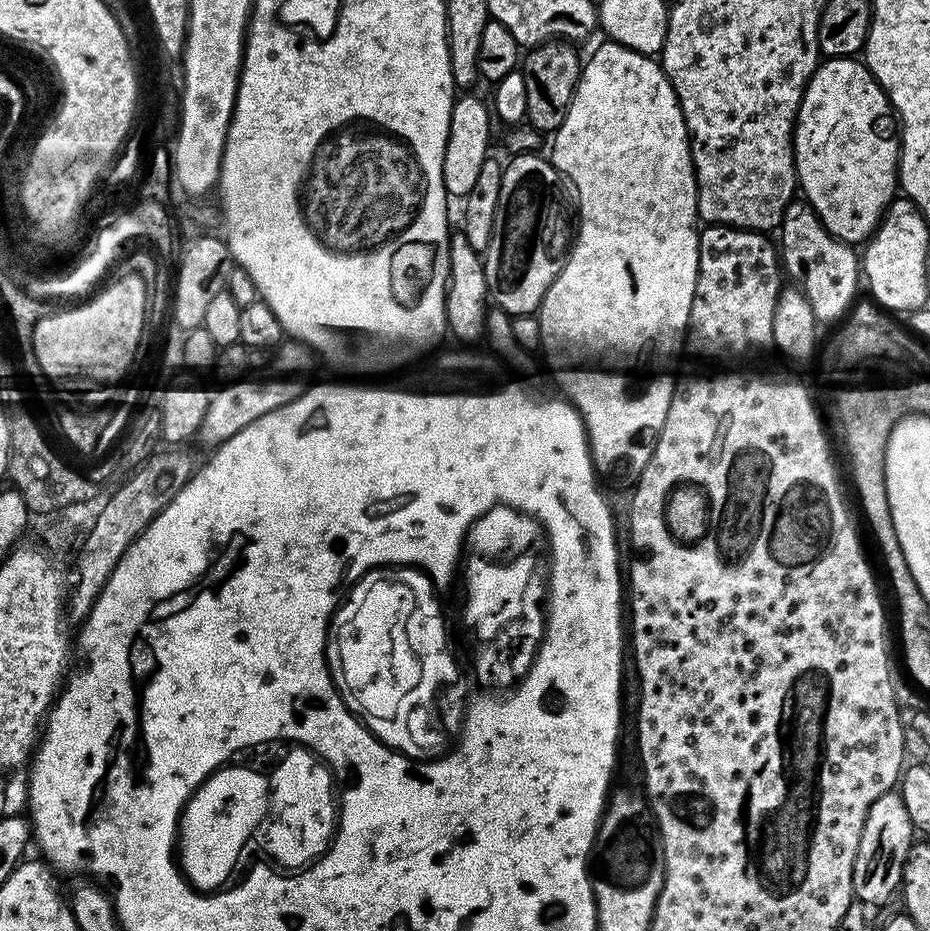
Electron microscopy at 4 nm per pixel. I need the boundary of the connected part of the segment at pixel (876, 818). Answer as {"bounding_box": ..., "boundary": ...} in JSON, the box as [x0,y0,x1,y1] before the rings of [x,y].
{"bounding_box":[852,791,914,906],"boundary":[[[899,791],[882,794],[882,798],[870,806],[852,871],[852,894],[859,903],[865,906],[884,904],[895,892],[897,895],[904,878],[904,863],[908,861],[914,843],[912,834],[914,827]]]}

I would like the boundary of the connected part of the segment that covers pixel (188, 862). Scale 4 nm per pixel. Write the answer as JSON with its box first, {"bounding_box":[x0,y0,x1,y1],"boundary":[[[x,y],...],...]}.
{"bounding_box":[178,768,270,894],"boundary":[[[217,768],[203,784],[197,788],[184,805],[180,814],[178,829],[178,864],[187,881],[193,888],[211,894],[223,889],[229,883],[228,875],[236,868],[236,859],[244,852],[248,839],[257,835],[258,829],[265,823],[270,799],[270,780],[267,775],[255,772],[252,768]]]}

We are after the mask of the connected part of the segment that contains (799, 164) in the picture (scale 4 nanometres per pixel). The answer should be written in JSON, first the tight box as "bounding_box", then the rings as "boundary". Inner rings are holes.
{"bounding_box":[792,58,899,246],"boundary":[[[856,58],[825,59],[808,79],[792,133],[792,154],[796,162],[799,191],[802,196],[804,192],[803,199],[820,215],[829,234],[856,246],[875,233],[898,192],[899,150],[894,109],[888,103],[883,86],[873,78],[867,63]]]}

